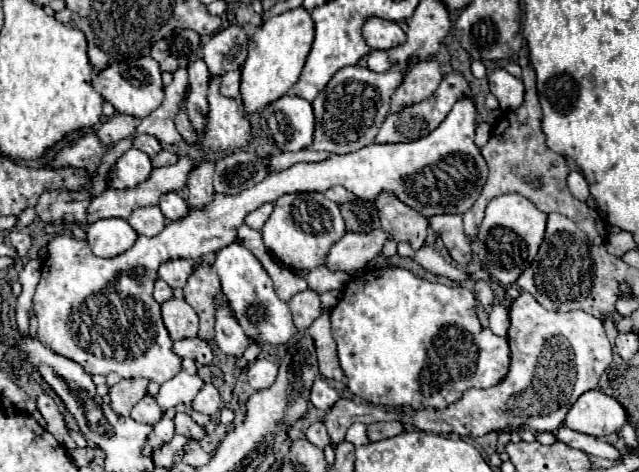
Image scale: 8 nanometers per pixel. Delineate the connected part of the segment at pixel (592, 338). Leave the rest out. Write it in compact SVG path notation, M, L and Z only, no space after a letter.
M528 292L510 304L512 324L508 330L508 342L512 352L512 364L506 378L488 390L466 390L458 402L446 406L446 410L414 410L414 414L376 408L374 404L354 404L352 400L338 400L332 410L320 418L324 422L330 444L338 446L344 440L346 430L354 422L410 422L418 430L434 434L458 434L458 436L484 436L502 428L528 426L534 432L554 432L562 426L570 406L580 394L598 388L598 378L612 362L612 348L606 338L602 322L582 310L550 312L542 308Z

